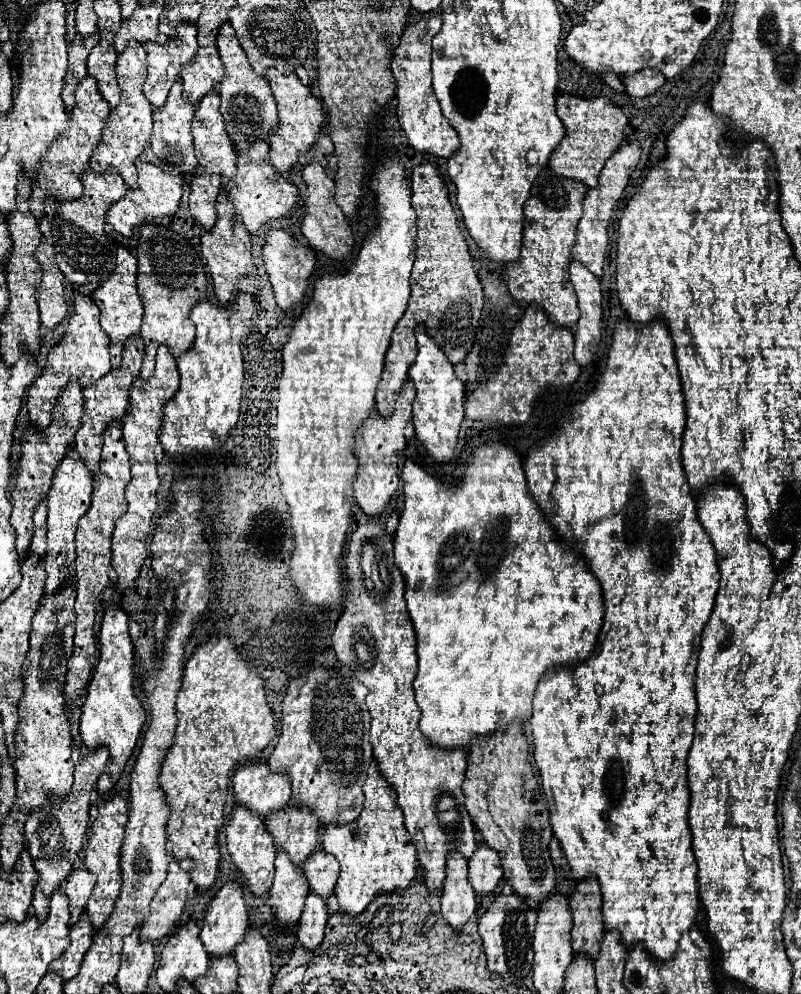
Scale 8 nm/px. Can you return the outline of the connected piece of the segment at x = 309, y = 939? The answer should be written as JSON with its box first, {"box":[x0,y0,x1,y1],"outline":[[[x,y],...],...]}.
{"box":[299,892,327,950],"outline":[[[309,892],[305,900],[305,910],[301,914],[301,926],[299,926],[299,942],[313,950],[323,940],[323,930],[327,926],[327,902],[321,900],[315,892]]]}

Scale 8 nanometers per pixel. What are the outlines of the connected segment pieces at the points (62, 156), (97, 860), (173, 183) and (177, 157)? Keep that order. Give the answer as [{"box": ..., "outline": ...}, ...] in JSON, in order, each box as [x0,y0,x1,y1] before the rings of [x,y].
[{"box":[29,74,111,220],"outline":[[[87,74],[75,88],[75,106],[69,112],[69,128],[61,132],[57,140],[53,140],[53,144],[49,146],[49,152],[45,152],[45,160],[41,160],[41,172],[37,172],[35,176],[29,208],[37,220],[41,218],[41,212],[43,212],[43,196],[55,194],[59,200],[81,196],[83,184],[79,180],[79,174],[89,168],[89,158],[97,142],[101,140],[101,128],[105,126],[105,116],[109,116],[109,112],[111,108],[107,100],[101,96],[97,88],[97,80],[93,80],[93,76]]]},{"box":[85,796,129,930],"outline":[[[113,796],[107,802],[99,802],[99,814],[91,824],[91,832],[89,832],[89,840],[85,846],[85,866],[89,868],[89,872],[93,872],[97,876],[97,884],[93,888],[93,894],[89,898],[87,904],[87,914],[93,922],[95,930],[101,930],[103,922],[109,918],[111,908],[119,896],[121,890],[121,868],[119,868],[119,850],[123,846],[123,838],[125,838],[125,824],[127,824],[127,810],[129,804],[123,796]]]},{"box":[105,158,183,236],"outline":[[[141,158],[135,160],[135,166],[139,172],[139,182],[137,182],[139,186],[135,190],[129,188],[121,200],[113,202],[107,210],[107,216],[105,216],[105,220],[113,226],[113,230],[123,234],[123,236],[131,236],[133,230],[145,222],[153,222],[155,218],[175,214],[179,208],[181,194],[183,194],[183,182],[179,176],[165,174],[155,164],[141,160]]]},{"box":[151,78,197,174],"outline":[[[177,78],[167,102],[161,108],[153,108],[153,134],[151,134],[151,148],[157,158],[173,164],[183,174],[191,174],[197,168],[197,158],[195,158],[195,148],[193,148],[193,136],[191,136],[191,120],[195,116],[195,104],[189,104],[183,98],[183,84]]]}]

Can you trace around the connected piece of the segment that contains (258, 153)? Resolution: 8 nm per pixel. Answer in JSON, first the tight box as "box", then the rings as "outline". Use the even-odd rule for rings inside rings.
{"box":[227,140,297,234],"outline":[[[255,140],[245,152],[237,152],[237,174],[233,180],[227,180],[227,194],[231,196],[235,210],[239,212],[245,228],[255,234],[269,220],[285,216],[297,200],[297,188],[283,174],[279,174],[269,162],[269,142]]]}

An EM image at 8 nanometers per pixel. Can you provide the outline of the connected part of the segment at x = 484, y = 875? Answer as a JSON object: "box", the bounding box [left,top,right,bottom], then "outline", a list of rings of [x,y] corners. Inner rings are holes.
{"box":[469,844,503,896],"outline":[[[477,844],[477,850],[469,858],[469,882],[473,884],[477,896],[491,894],[501,878],[503,870],[499,854],[487,844]]]}

